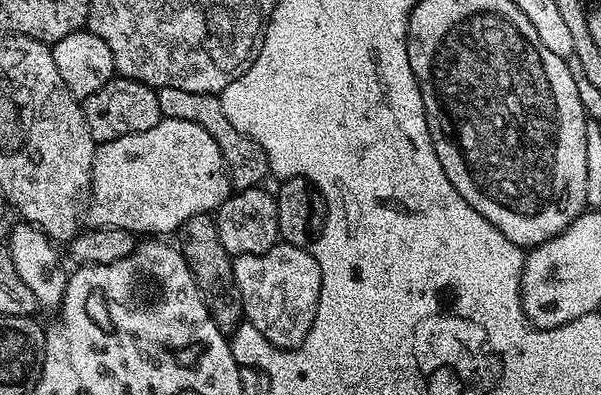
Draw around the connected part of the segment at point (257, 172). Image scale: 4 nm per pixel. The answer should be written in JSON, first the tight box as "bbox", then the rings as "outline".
{"bbox":[156,87,269,191],"outline":[[[161,87],[157,90],[156,96],[163,118],[194,121],[198,125],[202,125],[202,129],[206,129],[206,133],[210,133],[210,137],[214,137],[214,141],[218,141],[218,149],[222,149],[222,157],[228,167],[228,177],[232,180],[232,186],[236,191],[259,187],[265,182],[264,178],[269,178],[268,158],[262,145],[258,145],[258,141],[238,133],[238,129],[234,129],[234,125],[230,125],[230,120],[226,118],[226,113],[222,110],[219,94],[190,93],[190,89]]]}

